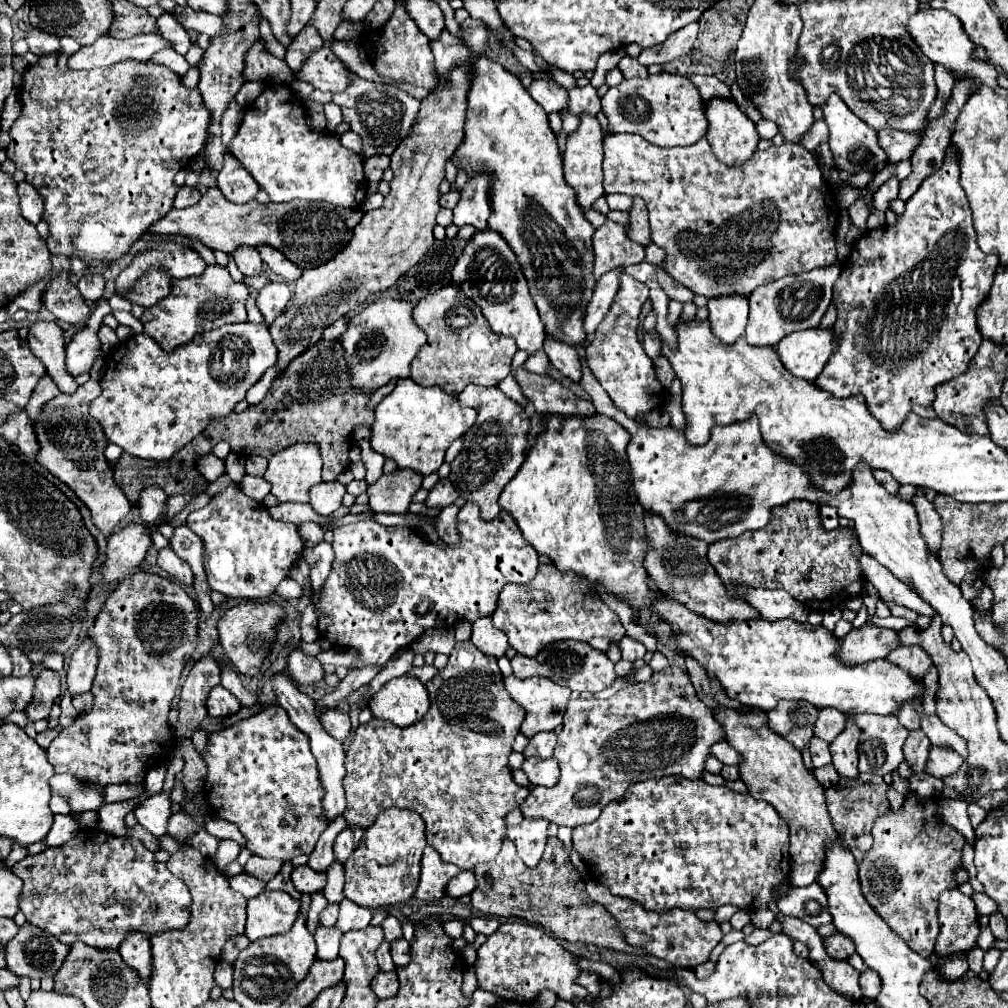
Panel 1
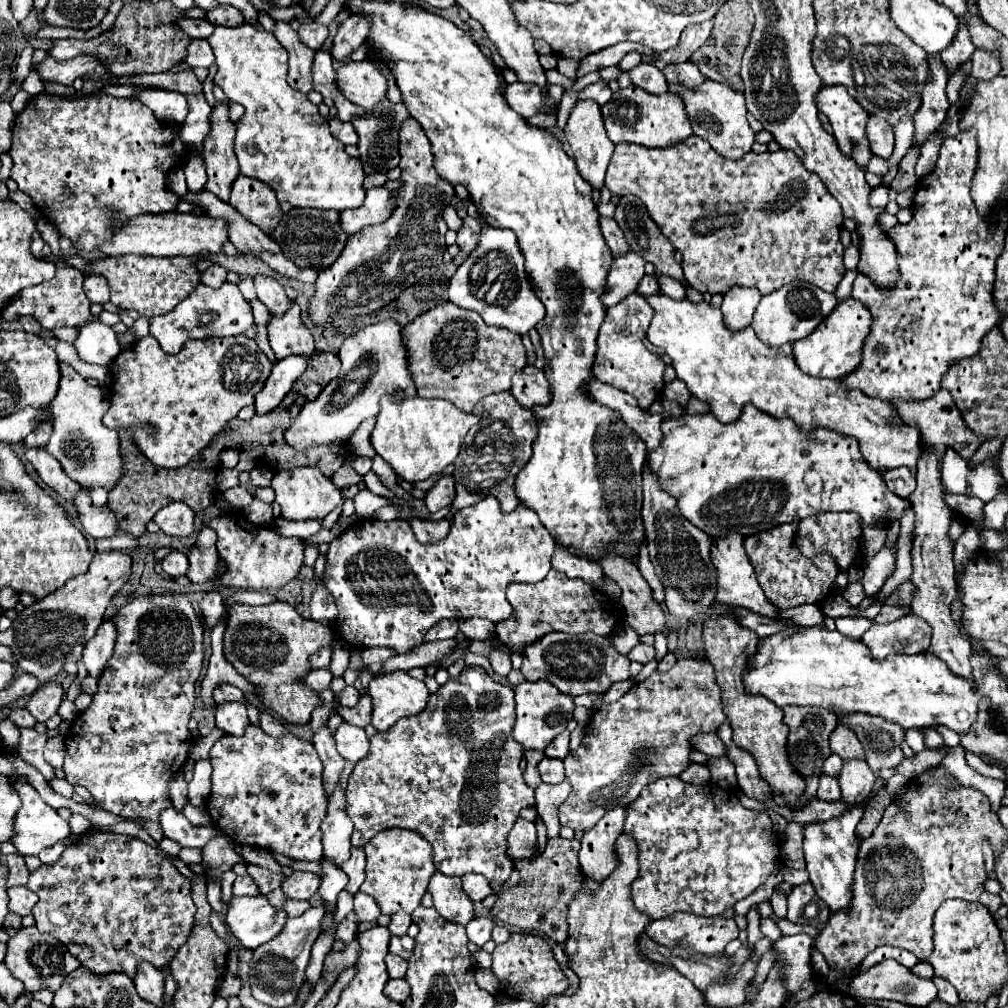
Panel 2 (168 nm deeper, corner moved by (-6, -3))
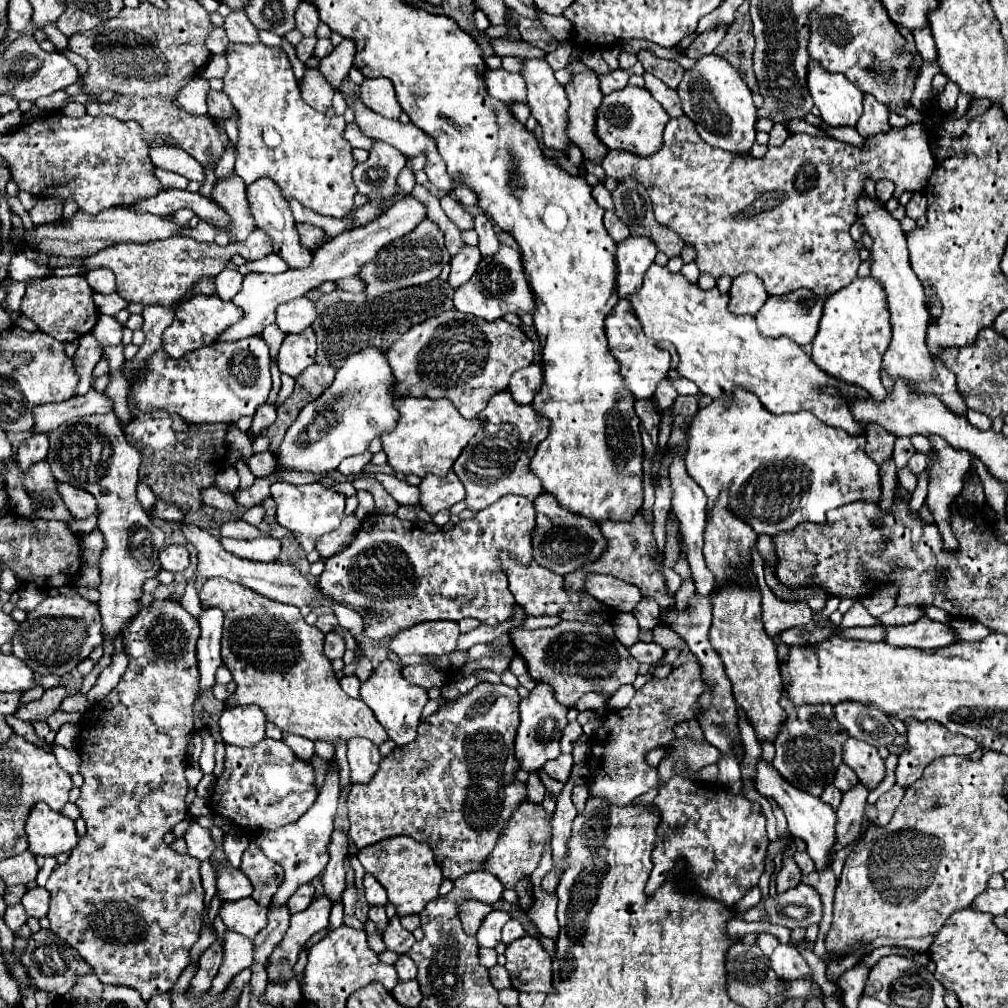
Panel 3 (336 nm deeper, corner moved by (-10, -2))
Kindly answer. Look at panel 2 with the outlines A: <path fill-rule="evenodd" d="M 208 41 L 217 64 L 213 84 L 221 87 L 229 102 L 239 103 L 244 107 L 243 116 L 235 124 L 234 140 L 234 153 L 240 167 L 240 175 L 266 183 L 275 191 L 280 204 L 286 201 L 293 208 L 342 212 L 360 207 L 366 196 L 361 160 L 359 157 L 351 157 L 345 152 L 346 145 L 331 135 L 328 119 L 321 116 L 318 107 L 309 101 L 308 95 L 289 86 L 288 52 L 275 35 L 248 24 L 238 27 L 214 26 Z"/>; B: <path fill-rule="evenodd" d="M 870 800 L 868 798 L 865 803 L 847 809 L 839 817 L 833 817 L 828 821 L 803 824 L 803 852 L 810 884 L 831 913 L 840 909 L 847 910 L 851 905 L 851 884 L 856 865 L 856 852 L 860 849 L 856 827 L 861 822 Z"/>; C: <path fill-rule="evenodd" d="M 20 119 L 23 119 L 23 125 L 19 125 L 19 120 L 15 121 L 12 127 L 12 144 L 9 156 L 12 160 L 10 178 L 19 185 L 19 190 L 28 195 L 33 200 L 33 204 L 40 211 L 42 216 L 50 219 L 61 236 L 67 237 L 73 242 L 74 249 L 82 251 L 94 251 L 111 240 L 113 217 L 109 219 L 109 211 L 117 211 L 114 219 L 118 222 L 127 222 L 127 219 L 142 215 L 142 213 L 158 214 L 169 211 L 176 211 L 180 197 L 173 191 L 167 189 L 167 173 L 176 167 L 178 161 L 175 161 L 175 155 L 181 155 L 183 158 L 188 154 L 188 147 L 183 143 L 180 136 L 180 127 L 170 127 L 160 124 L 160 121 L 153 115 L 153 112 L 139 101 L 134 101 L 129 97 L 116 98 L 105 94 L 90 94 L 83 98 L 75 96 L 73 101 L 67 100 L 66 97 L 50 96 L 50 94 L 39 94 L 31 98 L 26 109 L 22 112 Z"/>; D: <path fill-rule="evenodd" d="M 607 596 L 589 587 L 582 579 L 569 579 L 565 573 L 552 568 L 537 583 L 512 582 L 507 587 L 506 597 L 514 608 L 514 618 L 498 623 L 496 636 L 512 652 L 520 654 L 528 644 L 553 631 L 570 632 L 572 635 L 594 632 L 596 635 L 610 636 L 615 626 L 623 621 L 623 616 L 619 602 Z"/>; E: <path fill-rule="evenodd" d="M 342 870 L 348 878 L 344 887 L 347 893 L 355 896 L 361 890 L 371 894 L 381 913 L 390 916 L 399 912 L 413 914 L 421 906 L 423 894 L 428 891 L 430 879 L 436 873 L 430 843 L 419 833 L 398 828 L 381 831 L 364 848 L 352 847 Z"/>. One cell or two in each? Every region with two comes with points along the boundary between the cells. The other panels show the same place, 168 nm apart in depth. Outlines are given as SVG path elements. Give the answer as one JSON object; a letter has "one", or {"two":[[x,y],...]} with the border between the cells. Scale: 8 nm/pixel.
{"A":"one","B":"one","C":"one","D":"one","E":{"two":[[364,848],[365,874],[360,884],[360,889]]}}

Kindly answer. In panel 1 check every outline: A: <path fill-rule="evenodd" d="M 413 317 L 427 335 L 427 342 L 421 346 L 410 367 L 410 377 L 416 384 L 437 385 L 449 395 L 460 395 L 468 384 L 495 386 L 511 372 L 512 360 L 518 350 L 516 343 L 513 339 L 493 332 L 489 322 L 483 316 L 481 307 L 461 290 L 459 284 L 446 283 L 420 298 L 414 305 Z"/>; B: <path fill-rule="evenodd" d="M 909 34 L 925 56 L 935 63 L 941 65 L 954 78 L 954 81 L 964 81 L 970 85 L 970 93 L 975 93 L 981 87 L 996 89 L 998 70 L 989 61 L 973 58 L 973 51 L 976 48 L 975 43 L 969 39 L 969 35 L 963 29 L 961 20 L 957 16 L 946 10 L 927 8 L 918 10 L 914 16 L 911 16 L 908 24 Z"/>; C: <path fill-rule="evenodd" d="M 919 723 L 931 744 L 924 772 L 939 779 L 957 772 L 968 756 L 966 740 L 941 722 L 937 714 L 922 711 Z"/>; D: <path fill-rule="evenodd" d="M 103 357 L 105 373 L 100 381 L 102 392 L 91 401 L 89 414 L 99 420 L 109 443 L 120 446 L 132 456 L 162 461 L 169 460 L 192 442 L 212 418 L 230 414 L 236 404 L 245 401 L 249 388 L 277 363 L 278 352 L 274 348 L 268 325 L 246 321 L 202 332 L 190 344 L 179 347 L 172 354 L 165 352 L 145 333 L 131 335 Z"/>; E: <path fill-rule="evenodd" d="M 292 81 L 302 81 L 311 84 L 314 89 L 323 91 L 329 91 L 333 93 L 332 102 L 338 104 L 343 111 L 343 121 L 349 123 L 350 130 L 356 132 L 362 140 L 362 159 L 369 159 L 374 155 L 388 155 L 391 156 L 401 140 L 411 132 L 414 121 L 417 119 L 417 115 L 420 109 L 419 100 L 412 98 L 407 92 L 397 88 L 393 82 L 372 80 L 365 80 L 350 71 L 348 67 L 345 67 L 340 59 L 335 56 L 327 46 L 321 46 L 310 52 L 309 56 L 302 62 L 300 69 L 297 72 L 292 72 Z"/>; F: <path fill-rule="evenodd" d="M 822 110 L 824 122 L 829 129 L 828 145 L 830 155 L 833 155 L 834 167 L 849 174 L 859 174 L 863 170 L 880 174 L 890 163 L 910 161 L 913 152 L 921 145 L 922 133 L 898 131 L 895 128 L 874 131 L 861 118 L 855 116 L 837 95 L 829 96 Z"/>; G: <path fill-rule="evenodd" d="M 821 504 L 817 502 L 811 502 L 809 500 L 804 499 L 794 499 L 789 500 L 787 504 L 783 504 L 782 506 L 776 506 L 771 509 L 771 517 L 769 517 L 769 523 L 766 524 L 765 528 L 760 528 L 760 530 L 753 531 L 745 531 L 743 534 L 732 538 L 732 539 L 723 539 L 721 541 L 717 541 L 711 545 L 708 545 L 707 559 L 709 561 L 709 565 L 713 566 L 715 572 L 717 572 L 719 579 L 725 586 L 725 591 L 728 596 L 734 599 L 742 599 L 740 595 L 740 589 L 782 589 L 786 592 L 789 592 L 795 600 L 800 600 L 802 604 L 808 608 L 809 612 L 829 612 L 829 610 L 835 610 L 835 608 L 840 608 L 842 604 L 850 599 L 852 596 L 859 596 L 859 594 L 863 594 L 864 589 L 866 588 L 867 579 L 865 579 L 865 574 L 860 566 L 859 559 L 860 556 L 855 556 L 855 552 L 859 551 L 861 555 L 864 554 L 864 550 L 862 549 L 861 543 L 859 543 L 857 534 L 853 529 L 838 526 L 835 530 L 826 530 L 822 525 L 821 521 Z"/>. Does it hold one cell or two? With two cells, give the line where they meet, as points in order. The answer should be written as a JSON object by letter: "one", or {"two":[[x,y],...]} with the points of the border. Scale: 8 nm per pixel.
{"A":"one","B":"one","C":{"two":[[931,747],[949,747],[956,751],[963,759]]},"D":"one","E":{"two":[[349,70],[344,88],[333,93]]},"F":{"two":[[878,131],[876,133],[877,140],[890,162]]},"G":"one"}

